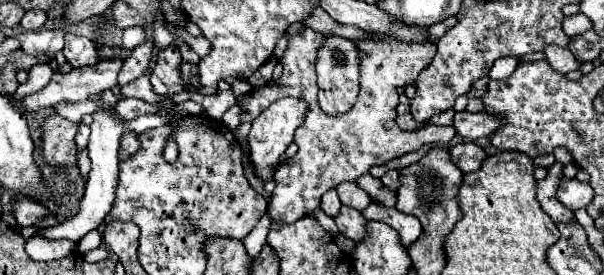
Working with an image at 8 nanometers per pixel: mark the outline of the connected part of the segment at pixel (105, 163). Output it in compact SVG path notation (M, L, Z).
M192 100L185 101L183 103L175 105L165 118L161 116L141 116L137 120L131 120L131 122L117 122L115 118L111 118L111 110L97 110L93 114L93 124L91 124L91 136L89 136L89 158L91 158L91 172L87 176L87 184L85 184L85 194L83 194L83 200L81 200L81 210L67 222L63 224L57 224L57 226L49 226L49 228L39 228L35 232L35 236L41 236L45 240L61 240L61 238L67 238L67 240L73 240L73 242L79 242L87 232L99 228L103 224L103 218L105 214L111 210L111 204L113 204L113 192L117 188L117 182L119 182L119 160L117 160L117 152L119 152L119 138L123 132L129 132L129 130L135 130L135 132L143 132L149 128L157 128L161 124L167 124L169 118L183 110L190 115L201 115L204 111L200 104Z

